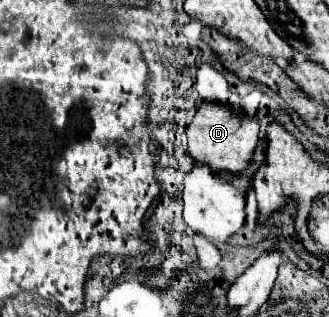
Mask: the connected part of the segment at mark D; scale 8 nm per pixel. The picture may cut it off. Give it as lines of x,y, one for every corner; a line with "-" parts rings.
201,103
191,125
187,127
187,151
195,163
211,167
213,173
229,171
233,175
243,173
253,161
253,151
257,147
259,123
255,117
245,117
233,113
229,107
219,103

